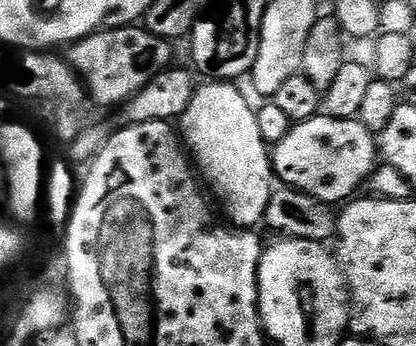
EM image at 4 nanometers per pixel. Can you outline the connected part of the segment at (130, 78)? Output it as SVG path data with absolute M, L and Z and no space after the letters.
M142 25L112 27L97 31L69 48L68 62L81 76L89 94L102 107L125 104L144 85L171 66L174 51L167 40L151 35Z

